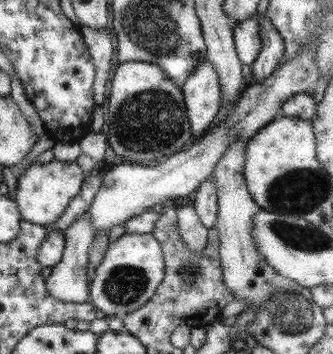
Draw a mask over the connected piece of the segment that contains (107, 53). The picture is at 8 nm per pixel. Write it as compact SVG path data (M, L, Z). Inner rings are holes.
M88 27L81 29L85 43L90 47L92 59L95 61L97 78L95 81L95 103L97 107L102 107L106 101L106 91L108 83L114 71L114 45L112 37L106 30L92 30Z

